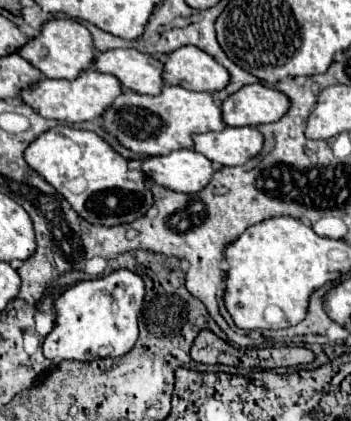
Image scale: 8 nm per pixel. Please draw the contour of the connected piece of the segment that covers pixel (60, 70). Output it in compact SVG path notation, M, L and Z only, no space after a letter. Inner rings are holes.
M54 18L44 22L40 36L30 38L18 50L18 54L26 58L34 68L38 68L46 78L66 78L66 80L74 80L78 72L90 66L94 62L94 52L96 50L92 46L90 32L72 18Z

